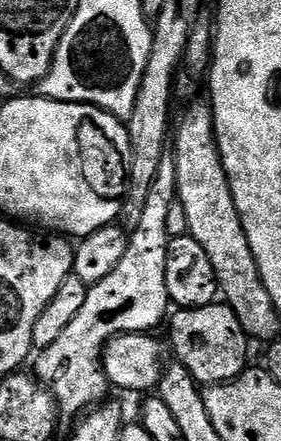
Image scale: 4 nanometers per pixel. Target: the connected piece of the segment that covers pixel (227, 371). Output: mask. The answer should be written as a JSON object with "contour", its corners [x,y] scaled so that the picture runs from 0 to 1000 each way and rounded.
{"contour":[[[815,692],[680,696],[633,701],[626,710],[594,730],[601,776],[616,782],[619,807],[630,810],[619,814],[658,830],[665,844],[680,844],[705,871],[730,880],[776,875],[783,866],[819,866],[826,857],[851,855],[879,837],[872,810],[886,803],[893,776]]]}

